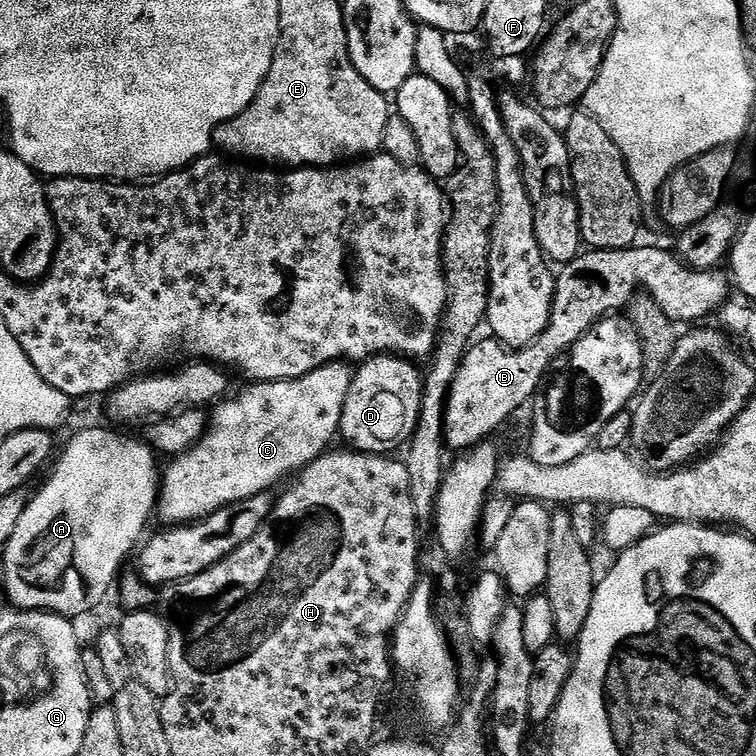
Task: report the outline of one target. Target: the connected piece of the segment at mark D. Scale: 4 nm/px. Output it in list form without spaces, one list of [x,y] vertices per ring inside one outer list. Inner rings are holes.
[[[385,354],[372,356],[355,369],[350,382],[350,394],[346,394],[346,406],[342,406],[342,422],[338,433],[339,439],[347,447],[357,452],[392,454],[397,451],[395,448],[403,449],[411,440],[412,431],[416,428],[422,410],[424,393],[424,377],[421,369],[416,369],[412,364],[415,363],[411,359],[395,354]]]

